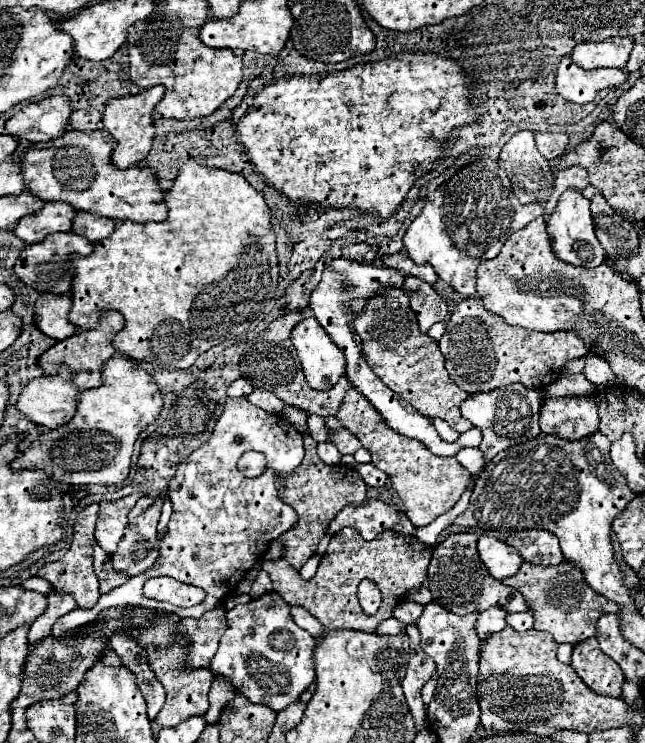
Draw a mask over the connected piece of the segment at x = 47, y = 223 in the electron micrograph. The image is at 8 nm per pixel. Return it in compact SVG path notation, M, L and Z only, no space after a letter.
M46 203L42 209L36 213L28 214L20 219L16 227L16 237L30 243L42 241L50 233L64 233L72 231L72 221L74 221L76 211L72 205L66 203Z

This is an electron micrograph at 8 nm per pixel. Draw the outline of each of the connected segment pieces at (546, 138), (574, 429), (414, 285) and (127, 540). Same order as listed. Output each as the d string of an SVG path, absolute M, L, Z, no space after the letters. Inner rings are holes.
M534 133L538 151L548 159L554 161L556 157L562 157L568 147L568 135L564 133Z
M550 397L540 409L540 429L544 435L562 439L582 439L598 431L598 403L592 397Z
M406 277L402 289L410 299L410 307L416 313L422 333L428 333L428 329L434 323L444 321L448 317L448 305L446 301L440 299L440 295L432 289L432 285L418 281L416 277Z
M156 497L156 503L152 507L148 507L140 517L128 523L124 537L118 543L118 551L112 555L114 571L134 577L156 563L158 559L156 525L160 519L160 507L162 497Z

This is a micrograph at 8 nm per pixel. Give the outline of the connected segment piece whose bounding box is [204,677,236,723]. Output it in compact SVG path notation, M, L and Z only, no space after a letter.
M216 677L214 683L212 683L212 689L210 689L210 709L208 713L204 715L206 717L206 723L216 723L222 709L226 707L226 703L236 695L236 691L232 689L232 685L226 681L226 679L220 679Z

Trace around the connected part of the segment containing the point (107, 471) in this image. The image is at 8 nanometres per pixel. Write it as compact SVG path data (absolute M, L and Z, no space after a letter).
M114 355L110 361L106 361L106 367L102 371L104 385L98 389L82 391L78 395L78 411L74 419L60 429L44 431L44 439L36 439L34 445L12 463L14 469L42 469L50 473L60 483L72 483L72 485L120 485L126 481L130 473L130 457L134 453L134 443L138 435L156 421L156 417L162 411L162 393L158 385L154 383L150 371L138 369L138 363L128 359L126 355Z

